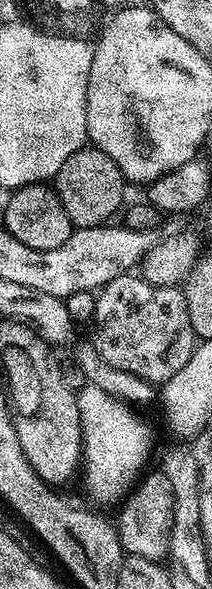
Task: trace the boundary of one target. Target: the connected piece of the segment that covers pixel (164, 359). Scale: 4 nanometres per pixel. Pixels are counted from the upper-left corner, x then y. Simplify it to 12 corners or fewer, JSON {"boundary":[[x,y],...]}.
{"boundary":[[170,288],[97,289],[88,343],[121,377],[157,385],[188,333]]}

